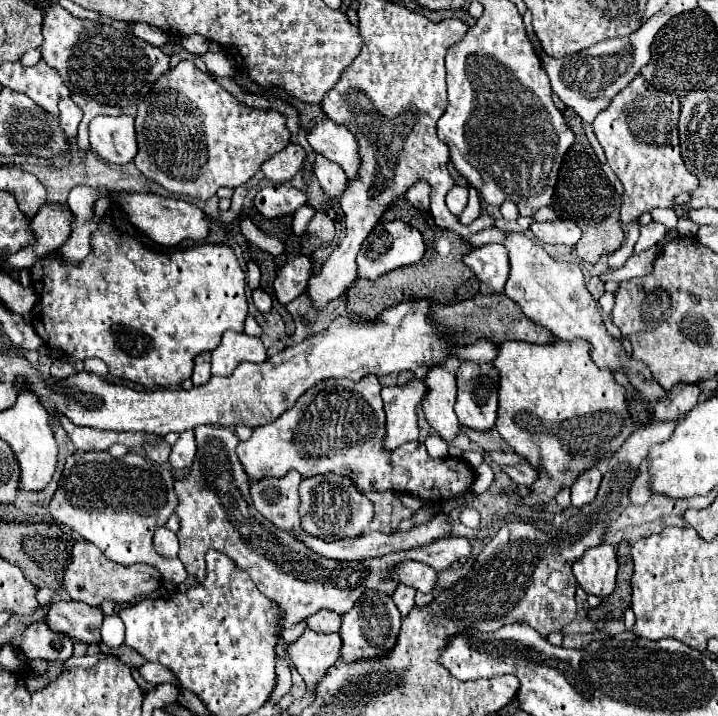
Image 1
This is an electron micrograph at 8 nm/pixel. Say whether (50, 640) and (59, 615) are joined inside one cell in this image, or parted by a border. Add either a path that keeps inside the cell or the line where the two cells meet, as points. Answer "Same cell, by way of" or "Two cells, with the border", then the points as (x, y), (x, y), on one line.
Two cells, with the border (46, 620), (51, 629), (59, 630), (61, 633), (70, 635), (75, 641)

